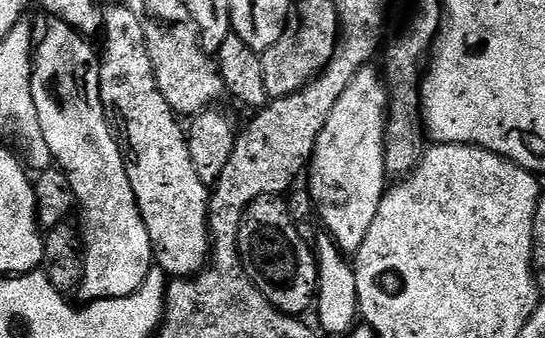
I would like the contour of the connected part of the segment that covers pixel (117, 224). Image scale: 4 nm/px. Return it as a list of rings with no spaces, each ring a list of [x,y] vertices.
[[[50,21],[46,32],[40,35],[34,53],[34,72],[32,73],[32,97],[36,101],[36,113],[40,129],[48,149],[52,149],[54,163],[66,172],[72,181],[72,193],[77,210],[82,211],[82,246],[86,248],[84,277],[81,287],[77,288],[83,304],[93,303],[96,299],[115,299],[128,297],[144,285],[150,268],[155,266],[152,241],[144,225],[144,217],[136,205],[136,193],[128,181],[126,162],[118,147],[117,134],[107,116],[106,106],[100,97],[100,55],[89,38],[79,35],[67,25]]]

